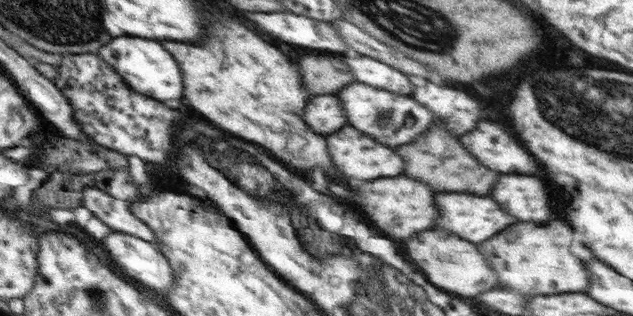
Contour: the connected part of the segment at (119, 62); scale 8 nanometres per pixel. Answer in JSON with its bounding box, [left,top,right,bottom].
[96,38,184,100]

